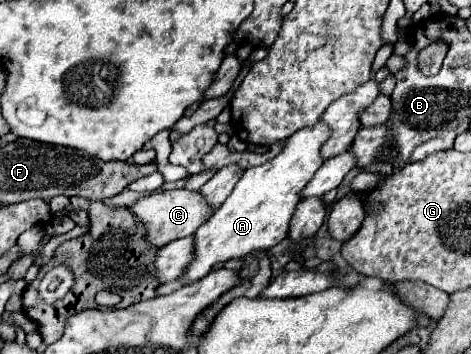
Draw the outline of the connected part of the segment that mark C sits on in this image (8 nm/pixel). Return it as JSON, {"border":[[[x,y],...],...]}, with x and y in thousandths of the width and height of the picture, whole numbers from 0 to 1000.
{"border":[[[357,537],[357,542],[318,548],[301,565],[293,565],[280,582],[280,599],[310,633],[314,678],[327,695],[348,695],[365,678],[412,661],[454,605],[454,588],[433,565],[433,554],[425,554],[425,542],[412,542],[412,537]]]}

